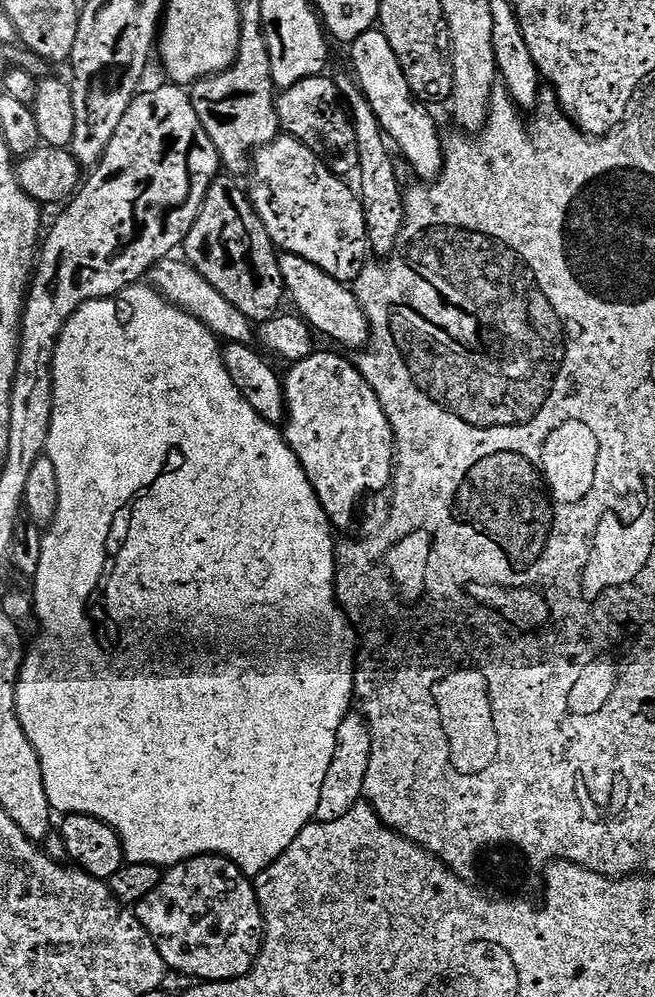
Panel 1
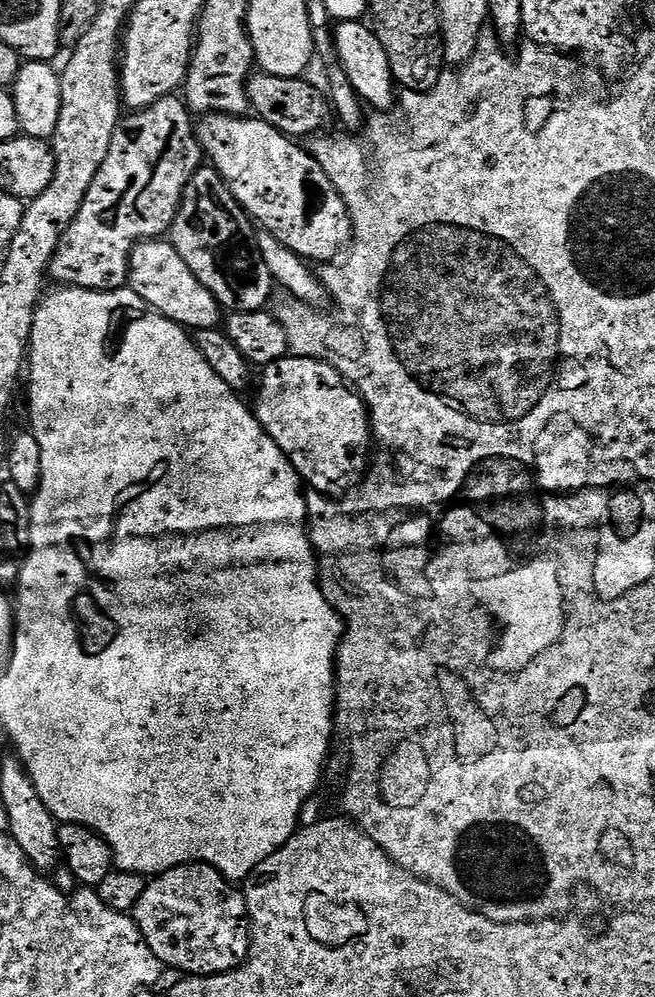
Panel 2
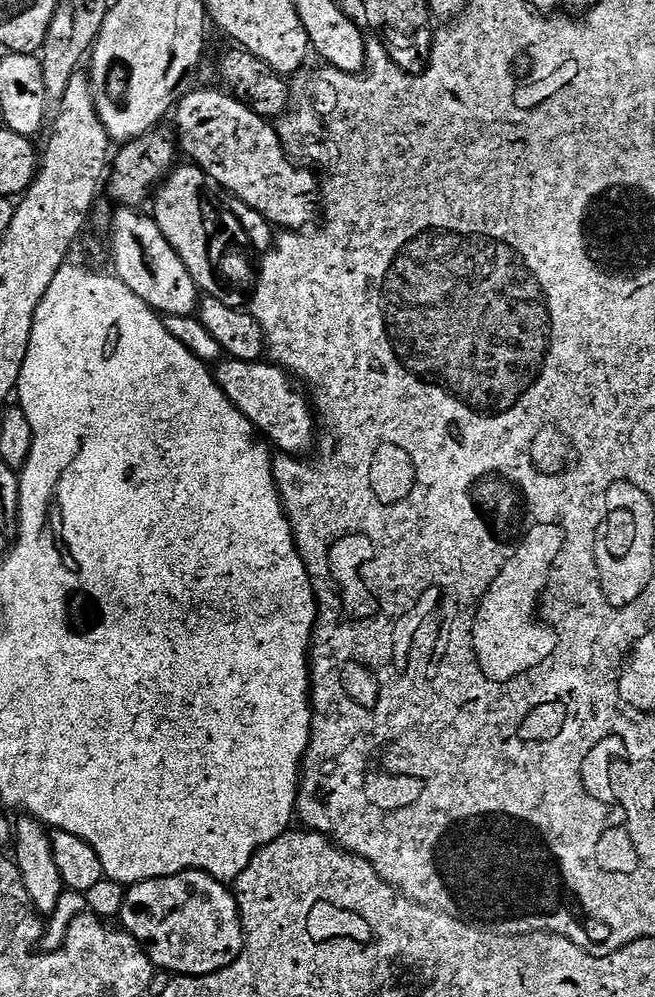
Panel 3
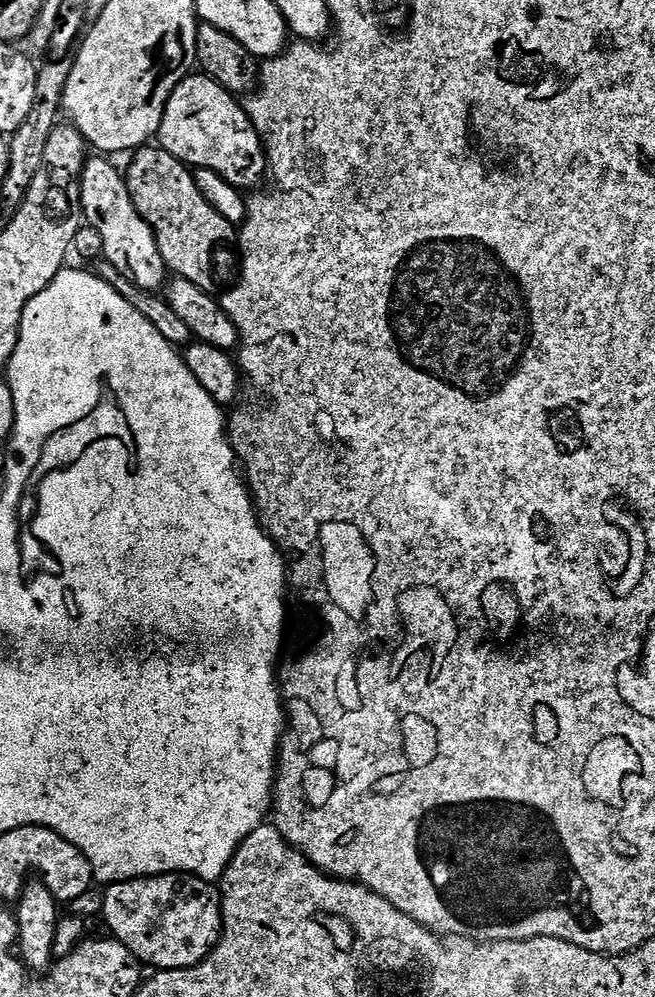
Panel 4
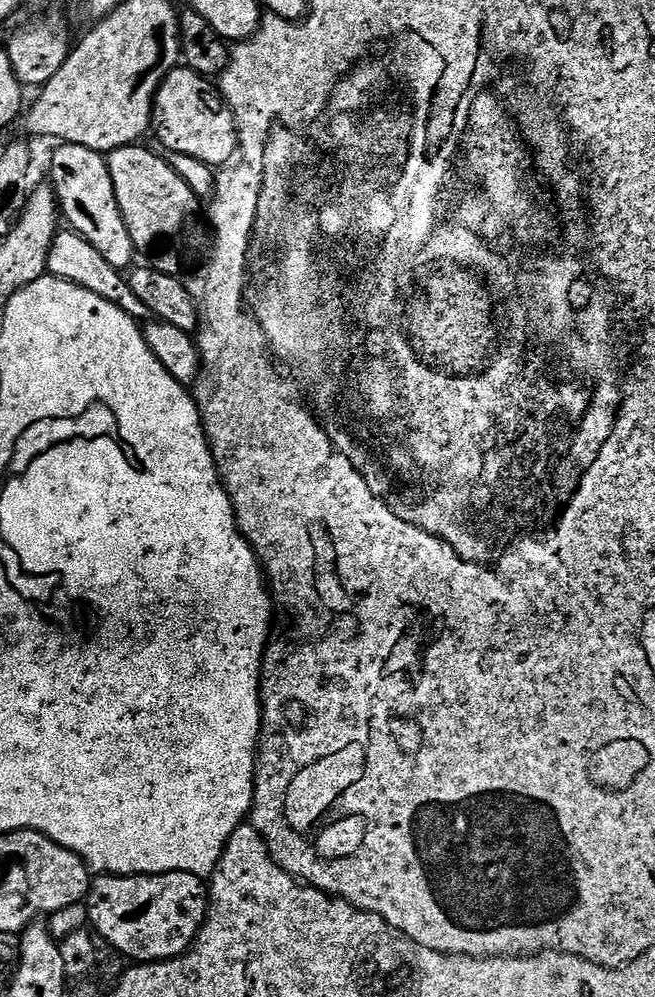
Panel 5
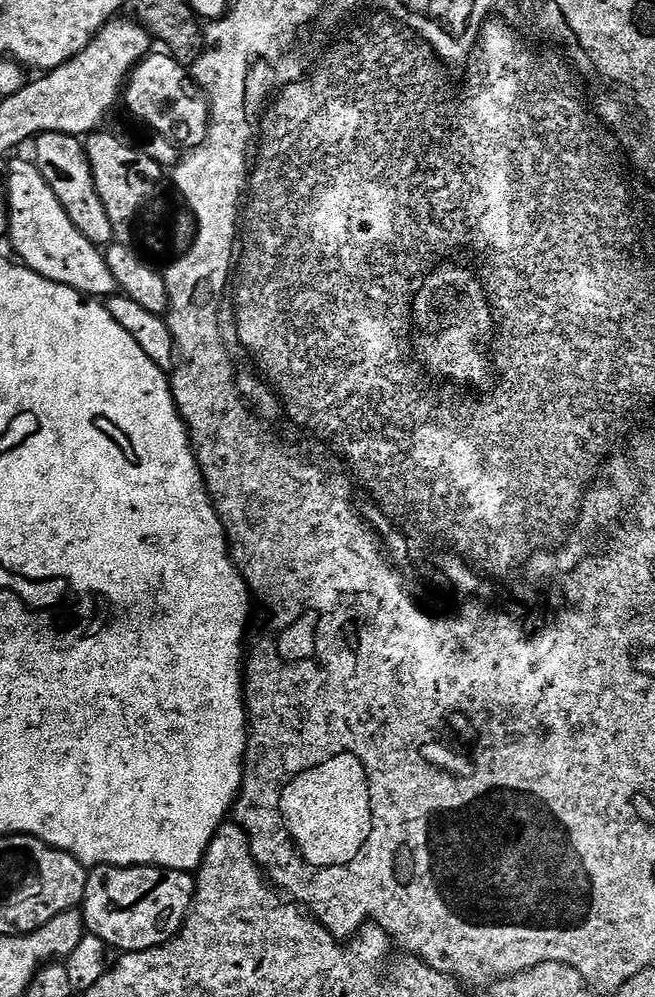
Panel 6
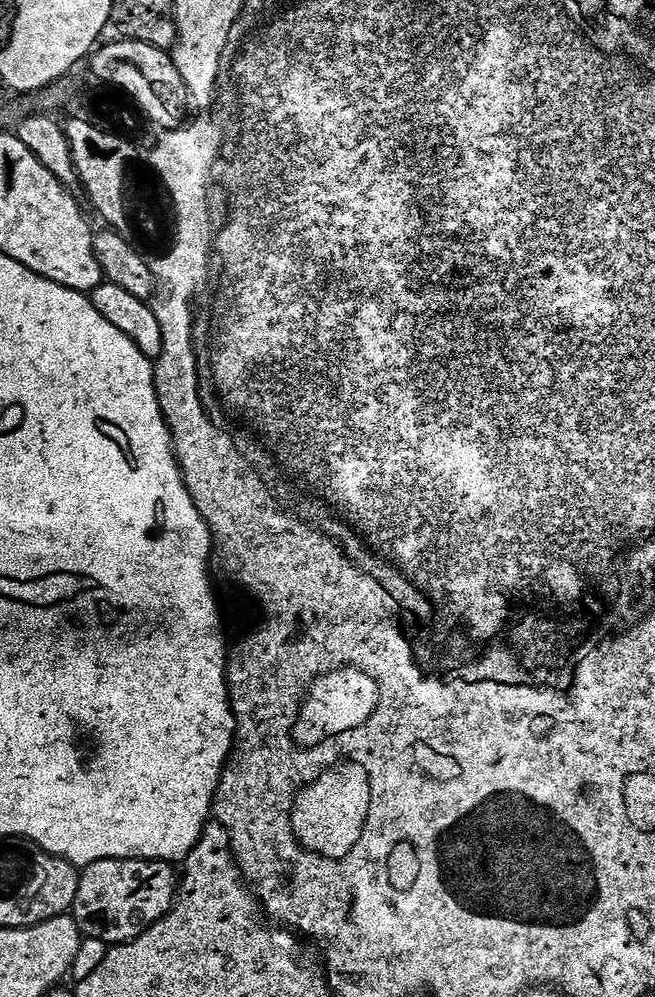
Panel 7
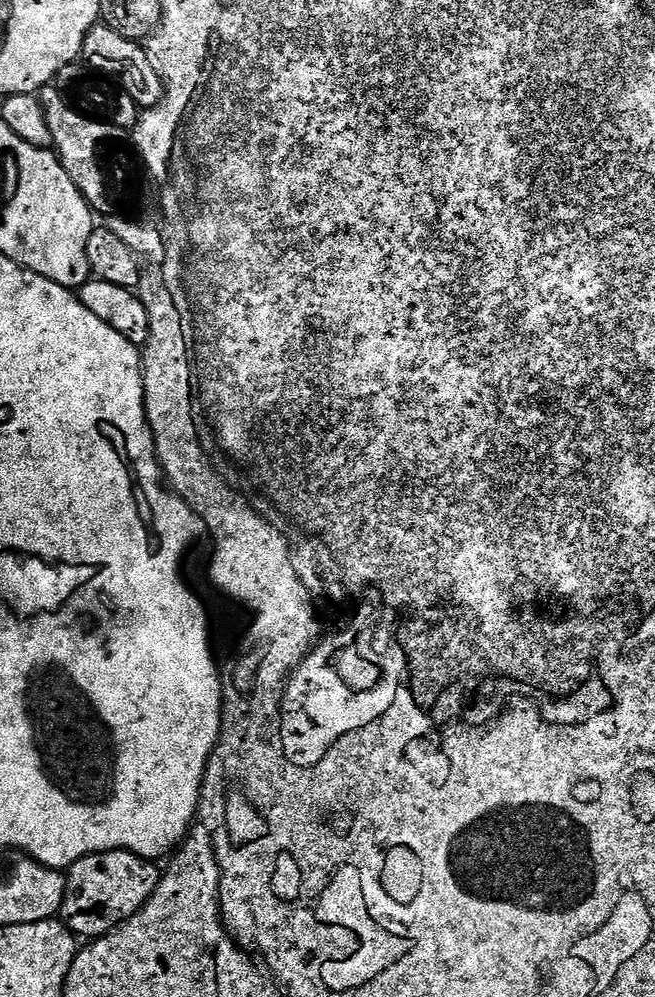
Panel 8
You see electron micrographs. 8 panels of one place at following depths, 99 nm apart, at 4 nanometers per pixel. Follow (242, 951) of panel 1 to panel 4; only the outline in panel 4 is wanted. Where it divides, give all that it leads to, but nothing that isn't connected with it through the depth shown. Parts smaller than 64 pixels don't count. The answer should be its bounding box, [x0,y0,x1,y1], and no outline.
[102,872,224,970]

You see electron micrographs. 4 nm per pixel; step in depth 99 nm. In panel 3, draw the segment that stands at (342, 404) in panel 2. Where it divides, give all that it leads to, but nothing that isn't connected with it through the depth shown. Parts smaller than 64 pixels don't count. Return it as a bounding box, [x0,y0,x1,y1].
[214,358,316,454]

